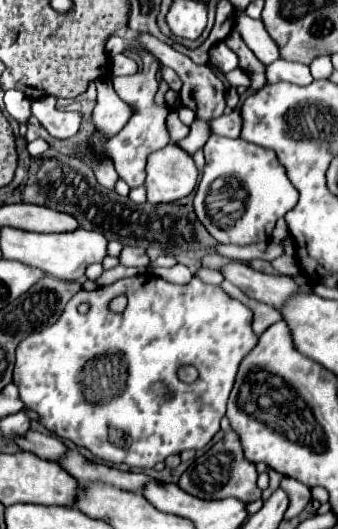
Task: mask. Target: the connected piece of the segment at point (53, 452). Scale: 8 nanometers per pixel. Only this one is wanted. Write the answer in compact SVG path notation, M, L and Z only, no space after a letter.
M28 432L24 438L16 440L18 446L22 450L28 450L28 452L34 452L38 454L40 458L44 460L52 460L52 462L58 462L62 456L66 456L68 448L56 438L56 436L46 436L46 434L40 434L40 432Z

